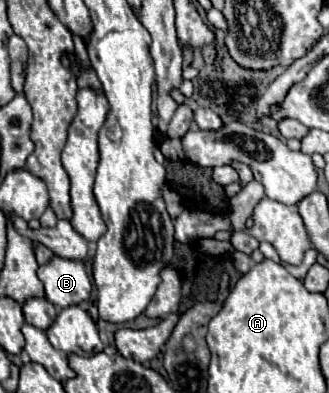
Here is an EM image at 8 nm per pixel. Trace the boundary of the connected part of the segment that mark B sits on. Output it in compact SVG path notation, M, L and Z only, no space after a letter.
M51 256L51 260L37 270L37 276L45 286L47 300L59 308L81 304L91 294L91 280L83 262Z

